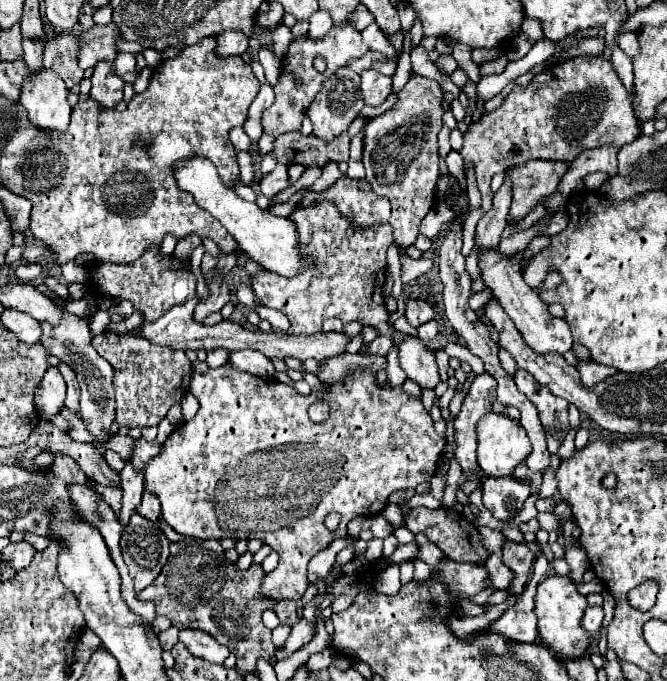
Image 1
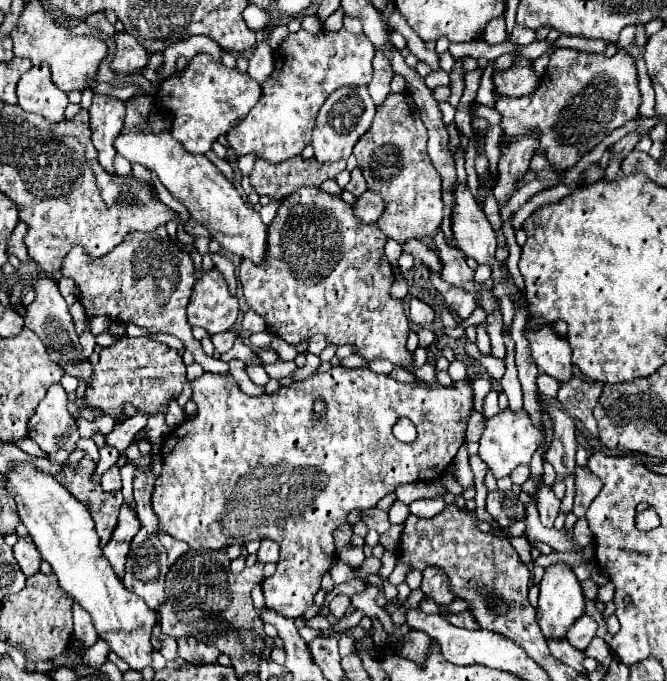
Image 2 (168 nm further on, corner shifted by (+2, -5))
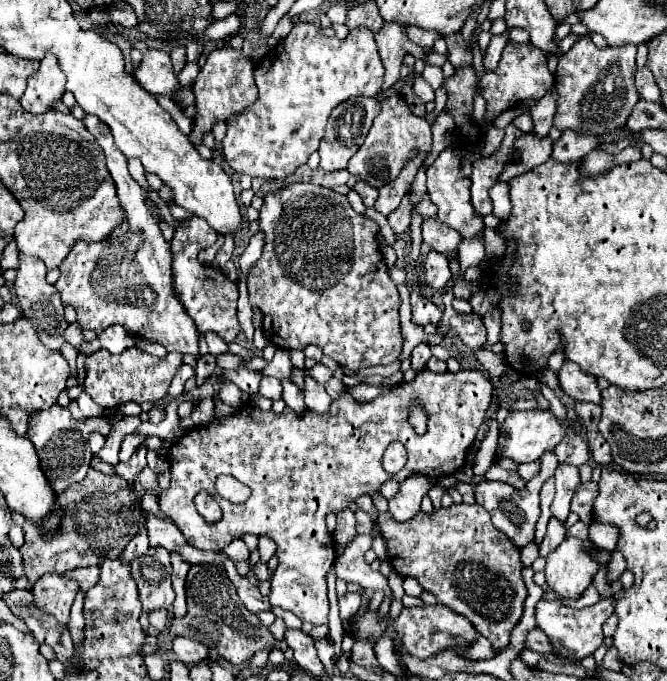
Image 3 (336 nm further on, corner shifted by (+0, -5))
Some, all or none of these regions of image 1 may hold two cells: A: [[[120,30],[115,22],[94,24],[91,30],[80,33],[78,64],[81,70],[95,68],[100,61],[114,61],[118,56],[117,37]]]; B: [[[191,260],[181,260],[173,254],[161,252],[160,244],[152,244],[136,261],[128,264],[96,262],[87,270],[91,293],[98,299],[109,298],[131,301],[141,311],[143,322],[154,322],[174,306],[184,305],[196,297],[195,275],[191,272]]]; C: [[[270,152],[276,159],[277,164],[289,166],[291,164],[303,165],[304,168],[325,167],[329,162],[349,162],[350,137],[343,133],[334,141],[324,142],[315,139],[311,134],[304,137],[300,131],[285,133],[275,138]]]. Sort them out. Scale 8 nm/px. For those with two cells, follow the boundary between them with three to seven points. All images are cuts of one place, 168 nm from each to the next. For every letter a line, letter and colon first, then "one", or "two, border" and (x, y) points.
A: one
B: one
C: one

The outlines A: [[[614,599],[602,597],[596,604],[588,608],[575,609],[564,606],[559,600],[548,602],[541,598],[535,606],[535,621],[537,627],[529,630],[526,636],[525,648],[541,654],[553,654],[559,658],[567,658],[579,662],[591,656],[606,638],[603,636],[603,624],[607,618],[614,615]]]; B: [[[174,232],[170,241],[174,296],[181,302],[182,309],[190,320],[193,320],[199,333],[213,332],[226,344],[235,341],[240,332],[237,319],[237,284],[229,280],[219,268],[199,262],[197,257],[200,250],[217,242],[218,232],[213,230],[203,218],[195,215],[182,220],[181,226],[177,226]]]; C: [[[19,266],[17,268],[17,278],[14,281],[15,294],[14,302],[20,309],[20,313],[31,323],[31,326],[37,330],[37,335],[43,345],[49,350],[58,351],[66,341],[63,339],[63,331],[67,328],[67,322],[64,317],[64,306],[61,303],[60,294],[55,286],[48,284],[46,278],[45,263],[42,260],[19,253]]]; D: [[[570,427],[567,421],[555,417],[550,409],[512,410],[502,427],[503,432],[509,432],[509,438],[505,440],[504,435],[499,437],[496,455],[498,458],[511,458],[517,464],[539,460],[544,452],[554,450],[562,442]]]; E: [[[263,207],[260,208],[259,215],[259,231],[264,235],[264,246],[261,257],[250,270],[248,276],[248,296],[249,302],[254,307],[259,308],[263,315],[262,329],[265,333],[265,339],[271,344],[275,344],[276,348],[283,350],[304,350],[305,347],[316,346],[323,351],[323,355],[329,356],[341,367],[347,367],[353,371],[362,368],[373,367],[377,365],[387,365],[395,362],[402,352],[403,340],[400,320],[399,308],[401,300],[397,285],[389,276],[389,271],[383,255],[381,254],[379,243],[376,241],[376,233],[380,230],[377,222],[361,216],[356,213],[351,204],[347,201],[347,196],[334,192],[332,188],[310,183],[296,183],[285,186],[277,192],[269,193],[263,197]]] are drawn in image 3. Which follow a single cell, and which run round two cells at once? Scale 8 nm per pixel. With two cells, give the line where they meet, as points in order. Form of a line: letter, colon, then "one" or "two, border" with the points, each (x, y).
A: two, border (537, 626), (545, 635), (552, 651)
B: one
C: one
D: one
E: one

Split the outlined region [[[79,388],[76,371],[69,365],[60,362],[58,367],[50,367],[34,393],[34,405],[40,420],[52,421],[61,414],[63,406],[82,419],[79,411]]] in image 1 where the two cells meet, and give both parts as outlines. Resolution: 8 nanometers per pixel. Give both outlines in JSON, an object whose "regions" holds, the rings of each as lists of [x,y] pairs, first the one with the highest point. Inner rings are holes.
{"regions":[[[[60,362],[57,367],[59,372],[61,372],[61,376],[63,376],[63,380],[66,383],[66,399],[65,399],[65,406],[74,413],[75,416],[82,419],[82,415],[79,411],[79,383],[76,377],[76,371],[73,371],[69,365],[66,363]]],[[[50,367],[34,393],[34,405],[40,420],[52,421],[55,416],[60,415],[65,399],[65,380],[57,367]]]]}

